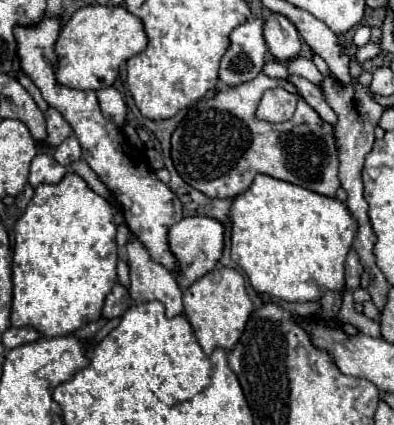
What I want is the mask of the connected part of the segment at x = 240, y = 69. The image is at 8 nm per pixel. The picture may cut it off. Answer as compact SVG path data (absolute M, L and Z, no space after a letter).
M251 19L235 27L231 33L231 45L221 59L219 79L225 85L239 85L255 79L263 65L267 45L263 39L263 19Z

